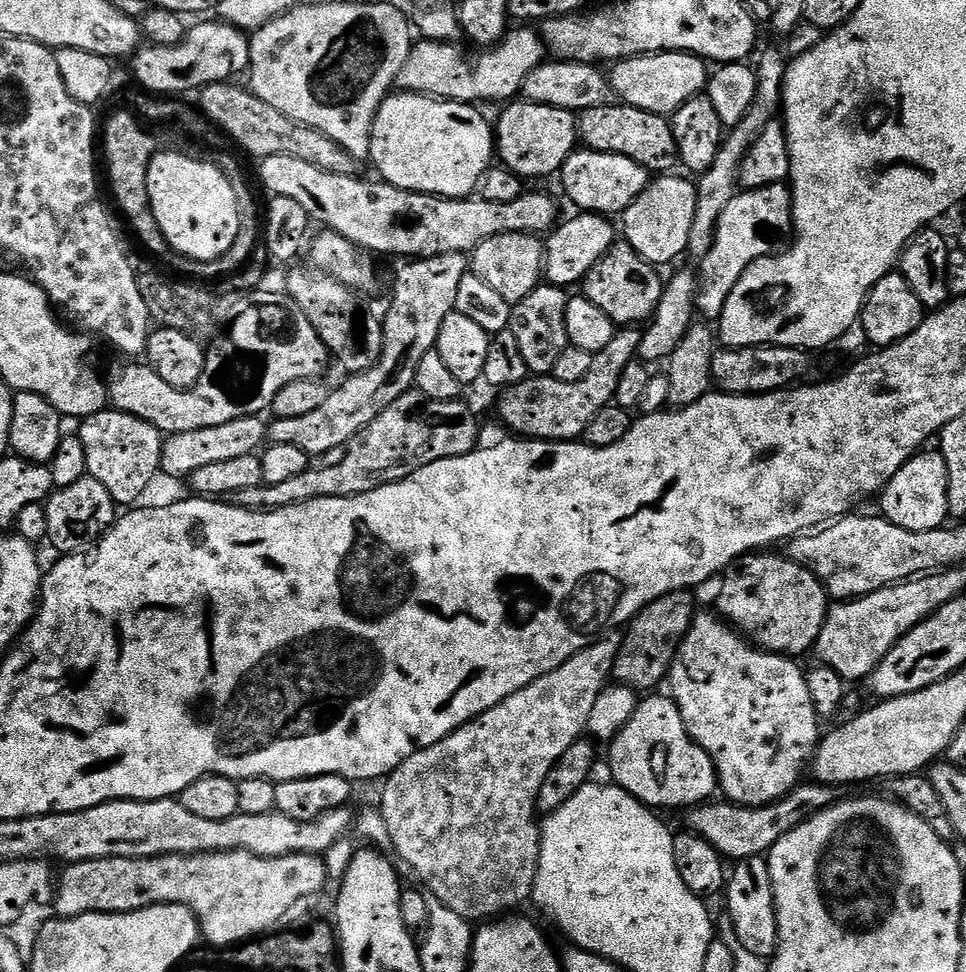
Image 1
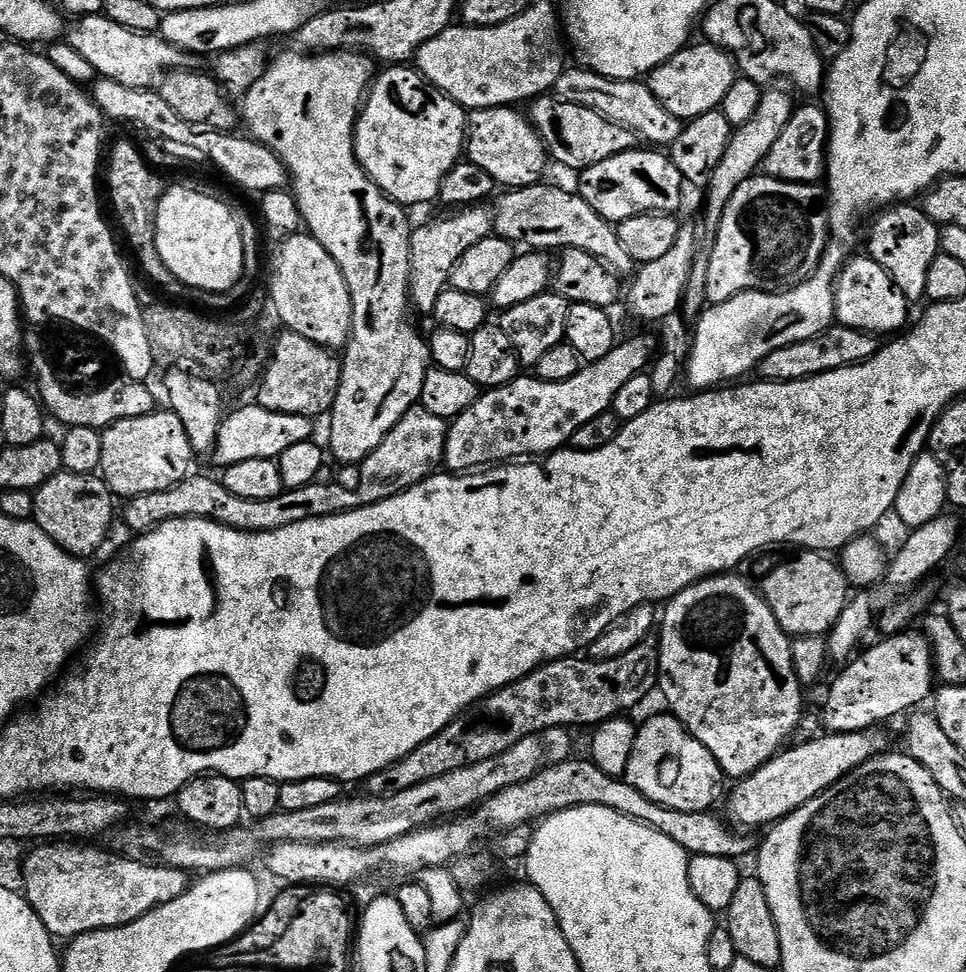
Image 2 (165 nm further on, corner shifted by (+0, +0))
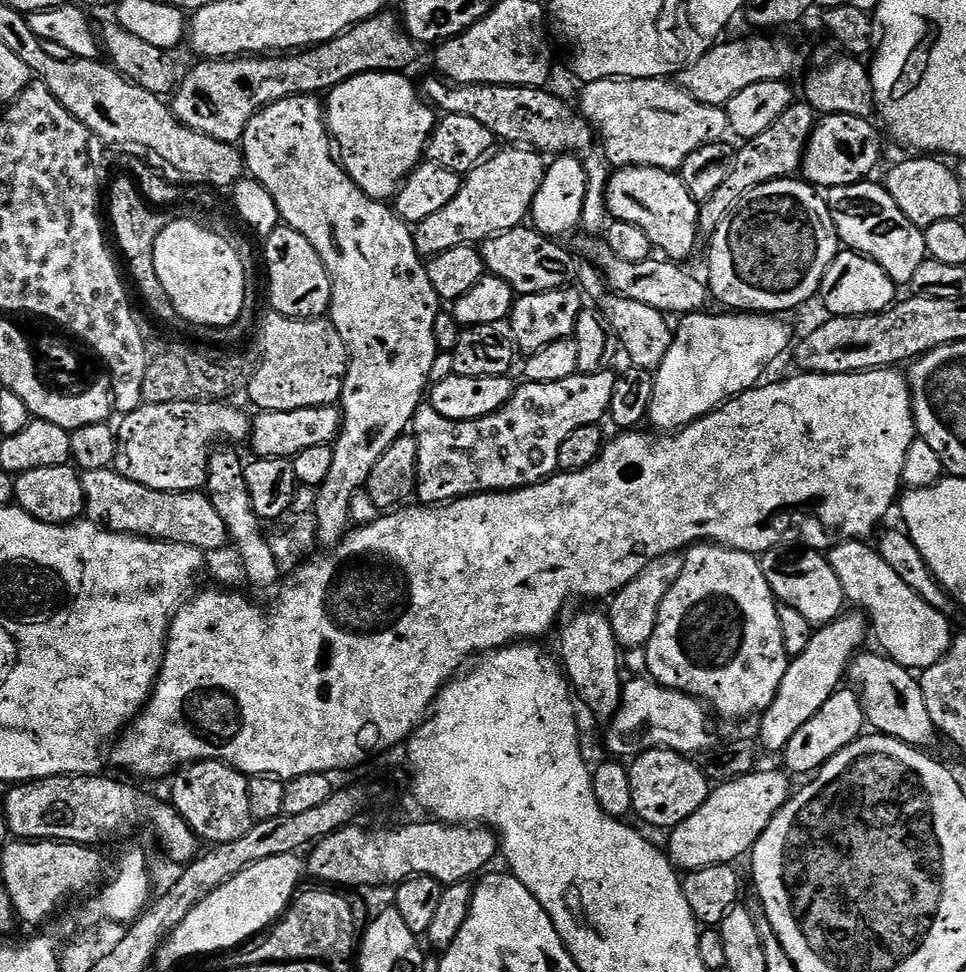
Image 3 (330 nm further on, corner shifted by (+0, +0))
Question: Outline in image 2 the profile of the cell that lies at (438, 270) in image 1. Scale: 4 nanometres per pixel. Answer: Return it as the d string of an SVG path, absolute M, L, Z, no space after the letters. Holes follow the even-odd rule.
M469 206L453 211L452 216L444 216L441 220L432 220L429 224L416 224L412 230L410 242L410 282L408 295L411 303L420 312L435 313L436 304L447 288L450 287L452 271L458 261L466 255L466 250L482 238L493 235L494 212L488 206Z

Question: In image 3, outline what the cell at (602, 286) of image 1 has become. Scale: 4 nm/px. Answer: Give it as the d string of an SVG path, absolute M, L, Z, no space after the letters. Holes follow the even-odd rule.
M532 226L506 230L484 241L484 267L491 275L502 278L511 285L513 293L521 296L567 288L577 283L578 260L560 244L562 243L545 236Z

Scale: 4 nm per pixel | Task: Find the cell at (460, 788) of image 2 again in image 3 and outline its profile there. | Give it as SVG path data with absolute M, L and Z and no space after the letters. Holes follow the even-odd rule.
M651 678L632 679L636 680L629 679L624 685L620 709L607 725L608 733L604 736L605 746L616 755L613 757L635 758L655 748L696 754L692 752L704 752L711 746L712 736L708 733L709 709L701 701L685 692L657 684Z

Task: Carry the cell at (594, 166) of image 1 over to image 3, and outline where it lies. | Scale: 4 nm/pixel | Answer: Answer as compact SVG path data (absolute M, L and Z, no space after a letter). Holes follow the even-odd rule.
M650 166L615 169L608 178L608 214L612 220L630 222L646 230L653 249L660 251L661 248L664 251L661 253L673 262L684 262L696 248L700 205L675 171Z

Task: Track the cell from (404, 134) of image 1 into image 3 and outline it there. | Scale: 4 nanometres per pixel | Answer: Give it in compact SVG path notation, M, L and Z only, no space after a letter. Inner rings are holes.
M403 71L363 72L336 85L326 96L326 123L340 163L362 194L385 202L395 197L406 177L425 159L428 140L438 119L437 109L404 75Z

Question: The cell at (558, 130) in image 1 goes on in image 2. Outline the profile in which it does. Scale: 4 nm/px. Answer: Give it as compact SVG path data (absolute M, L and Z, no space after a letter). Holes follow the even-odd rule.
M512 106L502 108L478 108L468 117L468 138L466 141L466 160L474 166L482 166L490 178L496 180L501 189L511 190L525 188L541 183L545 179L544 171L550 165L548 151L544 148L542 138L534 130L531 120L523 111Z

